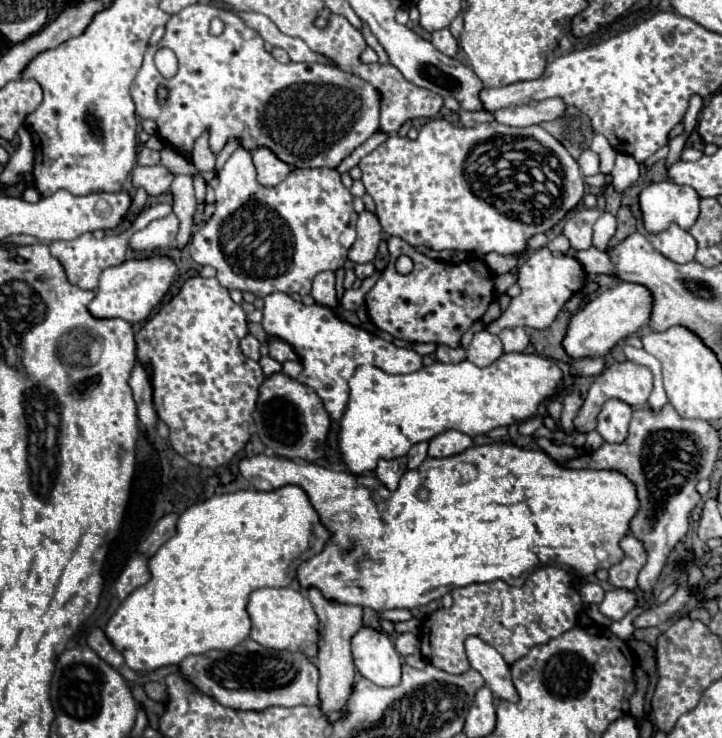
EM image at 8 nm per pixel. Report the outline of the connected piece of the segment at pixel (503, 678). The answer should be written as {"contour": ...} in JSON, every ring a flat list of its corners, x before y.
{"contour":[[470,636,466,640,466,654,468,654,470,666,482,674,482,678,486,680,486,686,492,690,492,694,498,700,518,702,518,692,512,684,510,668,498,650,494,650,480,638]]}

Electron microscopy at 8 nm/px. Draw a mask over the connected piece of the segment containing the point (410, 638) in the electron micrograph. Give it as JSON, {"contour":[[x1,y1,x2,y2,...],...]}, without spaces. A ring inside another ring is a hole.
{"contour":[[404,632,396,638,396,650,402,654,402,656,408,656,408,654,418,654,420,652,420,640,416,634,412,632]]}

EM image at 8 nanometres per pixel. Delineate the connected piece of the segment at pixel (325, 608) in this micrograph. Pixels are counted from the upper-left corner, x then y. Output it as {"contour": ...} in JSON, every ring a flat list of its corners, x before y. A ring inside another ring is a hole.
{"contour":[[310,588,308,598,320,618,320,644,318,644,318,660,316,666,320,670,320,706,322,712,330,718,330,722,336,722,342,716,342,710,346,706,346,698,350,696,352,682,354,682,354,662,350,654,350,640,352,636,362,628,362,608,360,606,338,606,334,602,326,602,318,590]]}

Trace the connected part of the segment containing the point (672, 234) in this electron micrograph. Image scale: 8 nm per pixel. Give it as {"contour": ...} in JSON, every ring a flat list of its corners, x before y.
{"contour":[[670,226,658,236,652,236,652,246,666,258,678,264,686,264,694,260,696,254,696,240,690,232,682,230,680,226]]}

